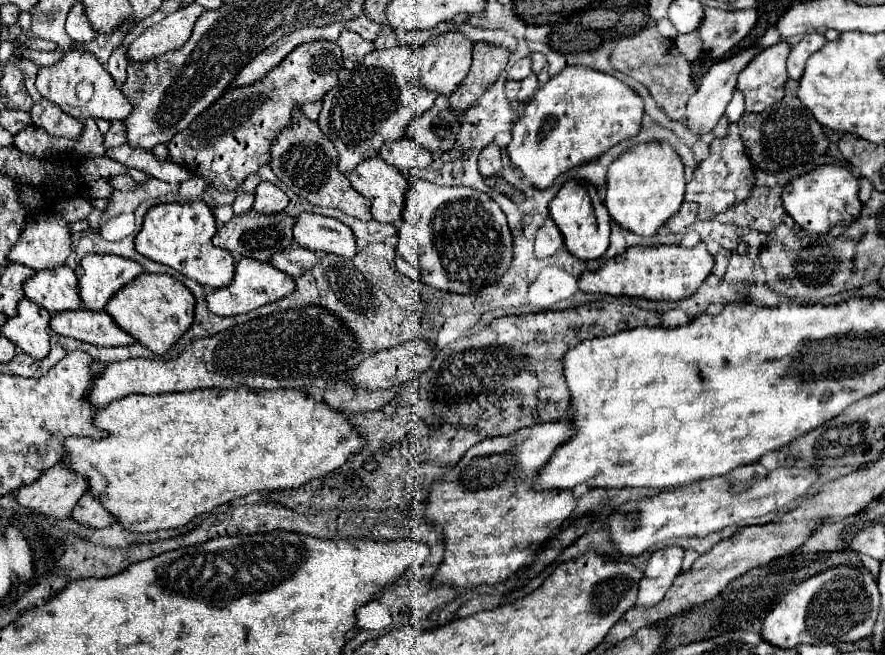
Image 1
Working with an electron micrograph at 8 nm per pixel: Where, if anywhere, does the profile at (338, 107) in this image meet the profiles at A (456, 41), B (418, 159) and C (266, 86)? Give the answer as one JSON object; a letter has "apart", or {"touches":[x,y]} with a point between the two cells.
{"A":{"touches":[427,89]},"B":{"touches":[390,141]},"C":{"touches":[337,82]}}

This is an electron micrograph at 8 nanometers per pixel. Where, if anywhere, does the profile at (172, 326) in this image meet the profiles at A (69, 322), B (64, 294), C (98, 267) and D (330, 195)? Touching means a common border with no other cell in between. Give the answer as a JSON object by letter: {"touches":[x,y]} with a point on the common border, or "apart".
{"A":{"touches":[121,327]},"B":"apart","C":{"touches":[121,288]},"D":"apart"}

